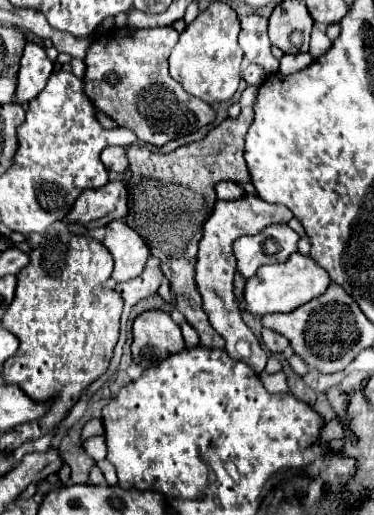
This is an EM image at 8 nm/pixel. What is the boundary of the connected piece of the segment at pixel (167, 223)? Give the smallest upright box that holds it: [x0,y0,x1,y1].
[126,87,258,349]

